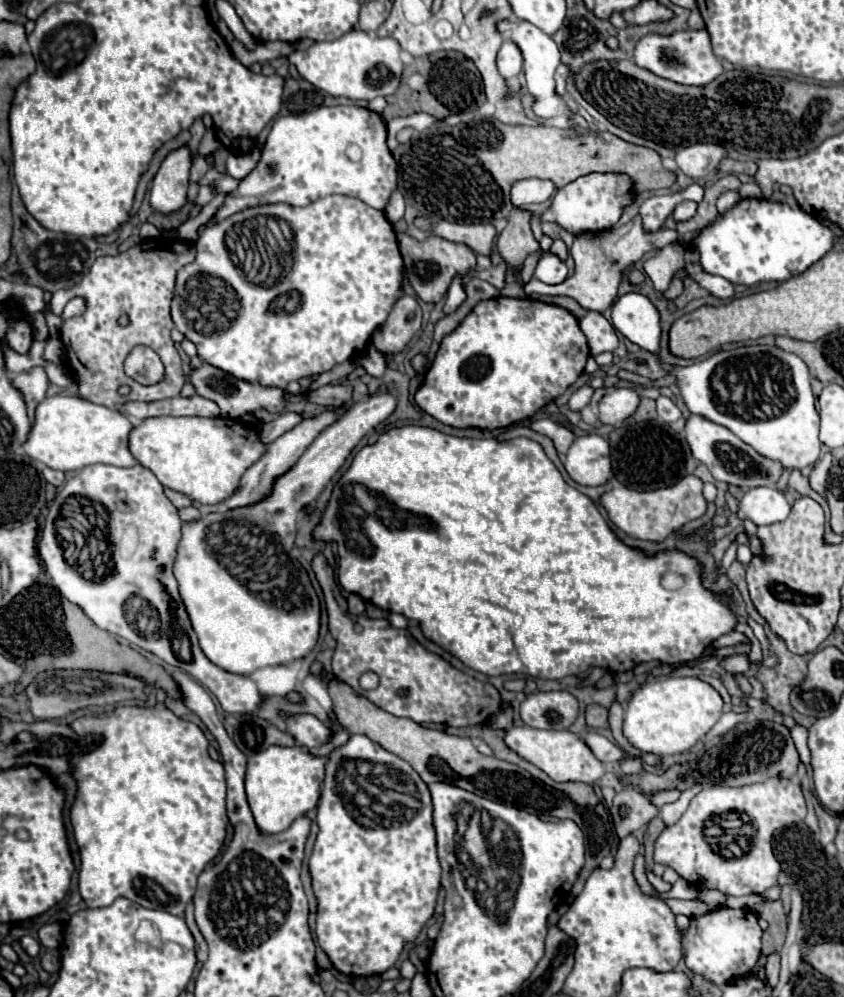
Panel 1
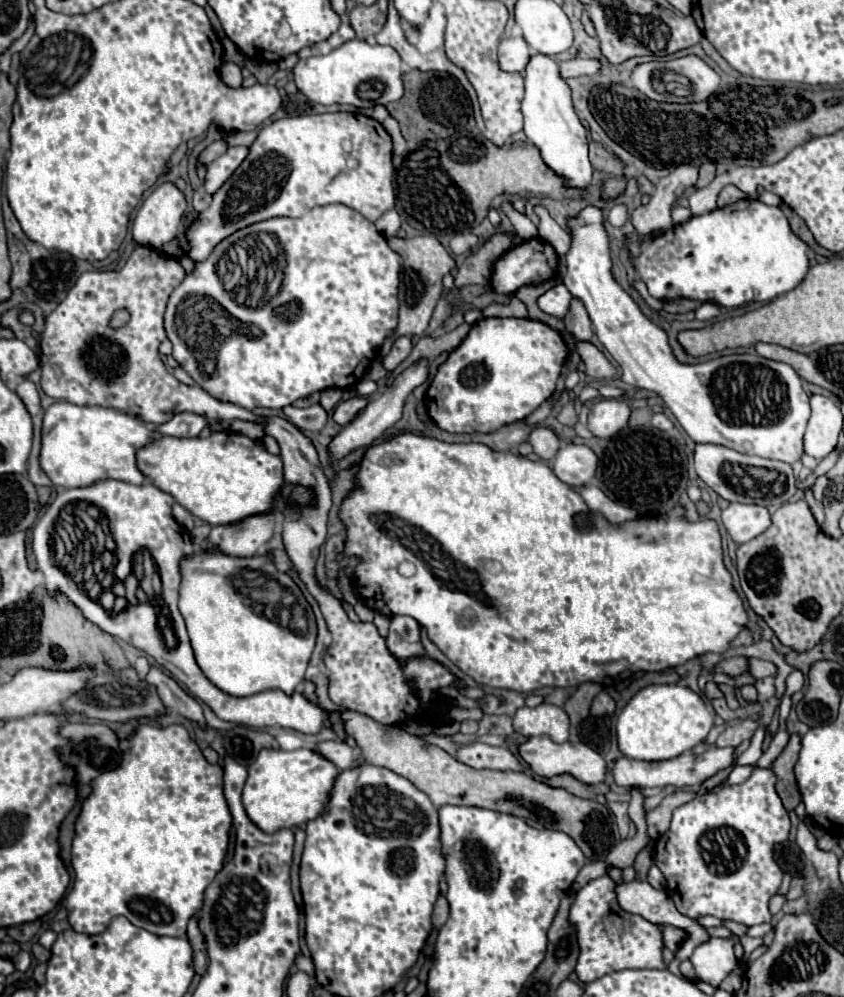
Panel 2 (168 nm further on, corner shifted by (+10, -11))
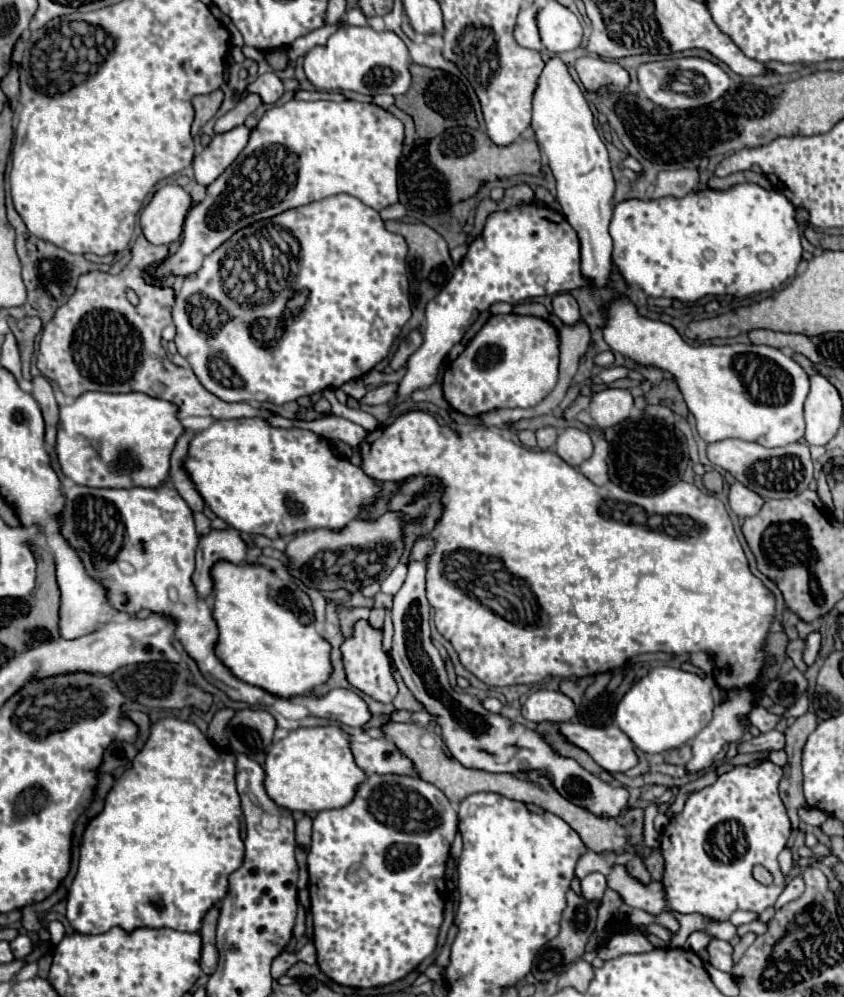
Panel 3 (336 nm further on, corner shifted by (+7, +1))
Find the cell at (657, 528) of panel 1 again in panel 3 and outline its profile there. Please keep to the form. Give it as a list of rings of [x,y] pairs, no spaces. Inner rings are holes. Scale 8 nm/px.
[[[599,437],[595,439],[595,451],[589,457],[589,461],[579,465],[579,471],[591,479],[595,485],[605,485],[607,483],[607,457],[609,457],[609,443]]]

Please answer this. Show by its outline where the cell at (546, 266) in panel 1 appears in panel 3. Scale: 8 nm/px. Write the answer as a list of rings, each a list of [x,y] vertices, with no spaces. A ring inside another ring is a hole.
[[[561,293],[553,297],[553,313],[565,323],[565,325],[575,325],[581,315],[579,315],[579,305],[571,297],[571,293]]]

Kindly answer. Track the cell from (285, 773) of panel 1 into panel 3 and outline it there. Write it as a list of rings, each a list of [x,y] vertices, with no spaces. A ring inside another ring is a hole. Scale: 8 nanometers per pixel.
[[[337,725],[297,729],[285,739],[275,741],[265,759],[265,773],[269,797],[281,807],[303,813],[319,813],[349,805],[359,785],[367,779],[367,773],[357,767],[351,753],[351,737]]]

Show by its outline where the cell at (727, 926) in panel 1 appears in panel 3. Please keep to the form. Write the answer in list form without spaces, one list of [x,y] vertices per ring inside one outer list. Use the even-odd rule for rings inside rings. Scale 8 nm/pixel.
[[[713,939],[707,947],[709,951],[709,957],[711,957],[711,965],[717,967],[719,971],[725,971],[729,973],[731,967],[733,967],[733,961],[731,961],[731,951],[733,947],[727,943],[727,941],[721,941],[721,939]]]

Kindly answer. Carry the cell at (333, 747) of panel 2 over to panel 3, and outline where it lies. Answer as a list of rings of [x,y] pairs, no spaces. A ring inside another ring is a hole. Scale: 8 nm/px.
[[[371,739],[367,743],[351,743],[353,755],[357,765],[367,773],[379,773],[379,775],[409,775],[419,777],[415,765],[405,757],[389,739]]]

